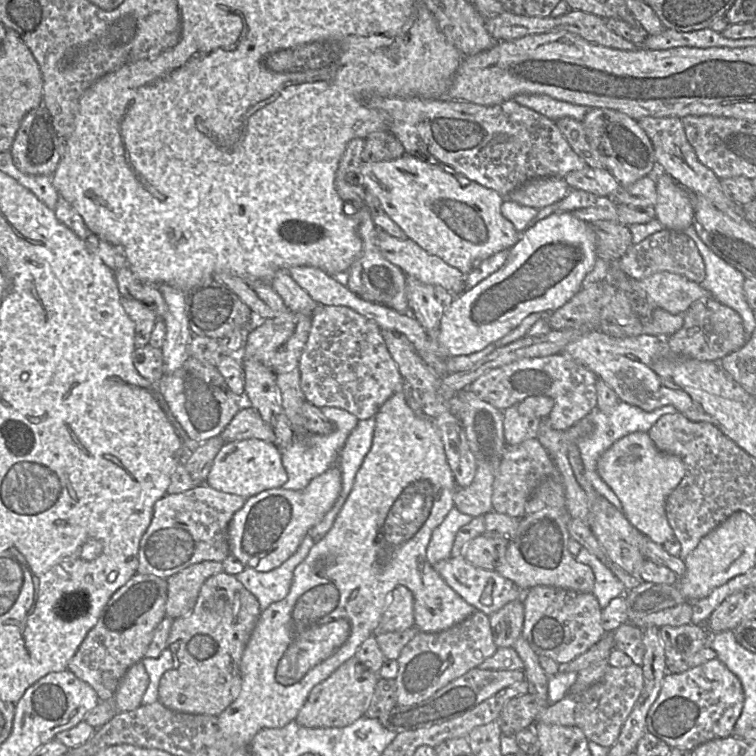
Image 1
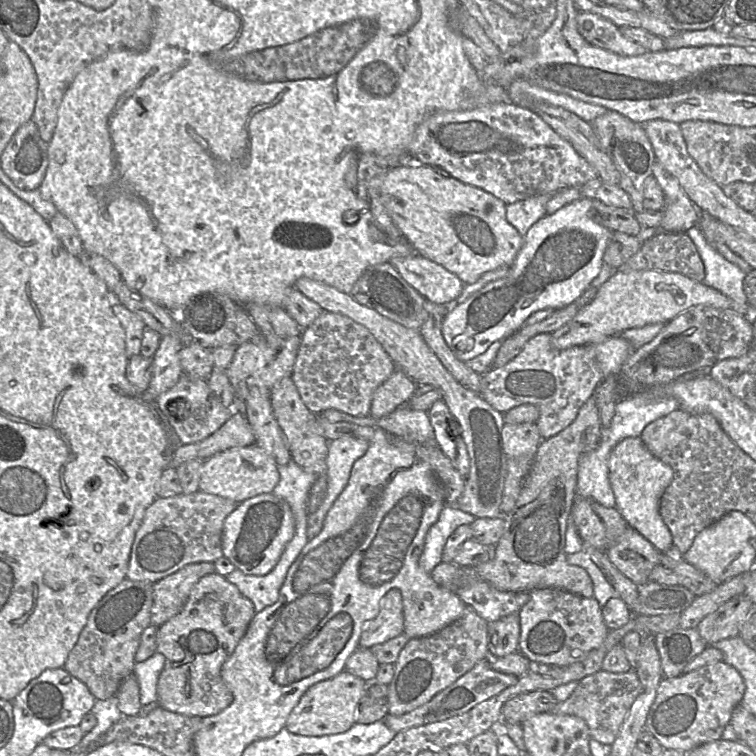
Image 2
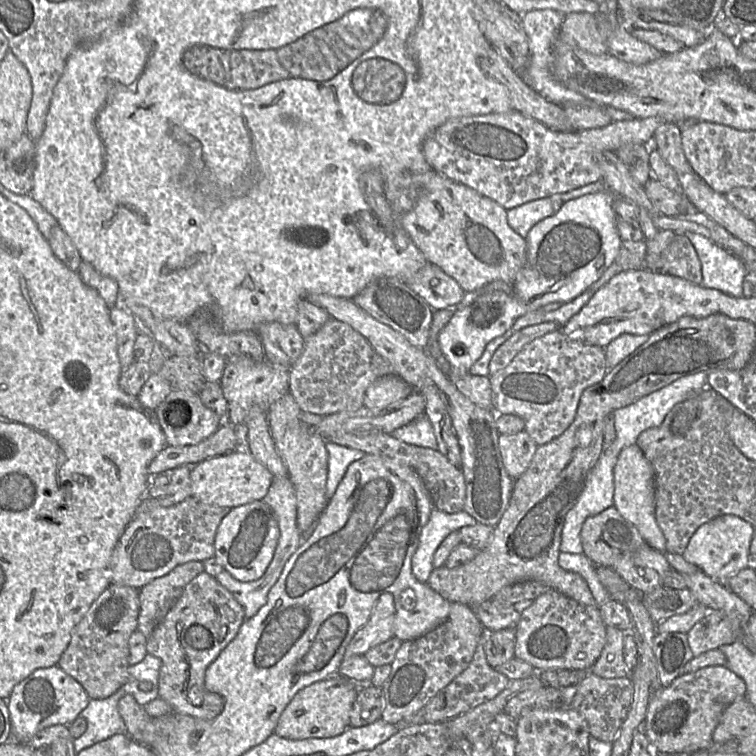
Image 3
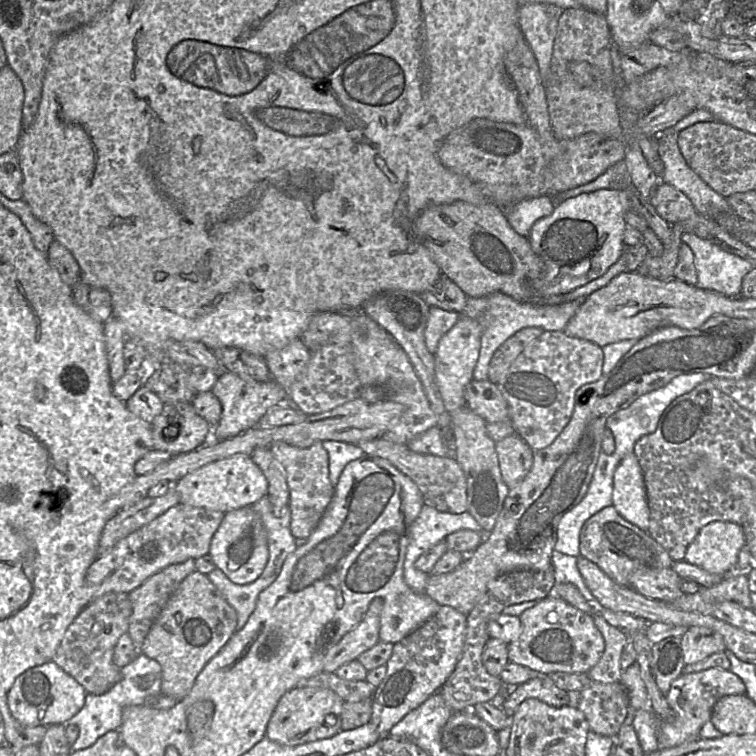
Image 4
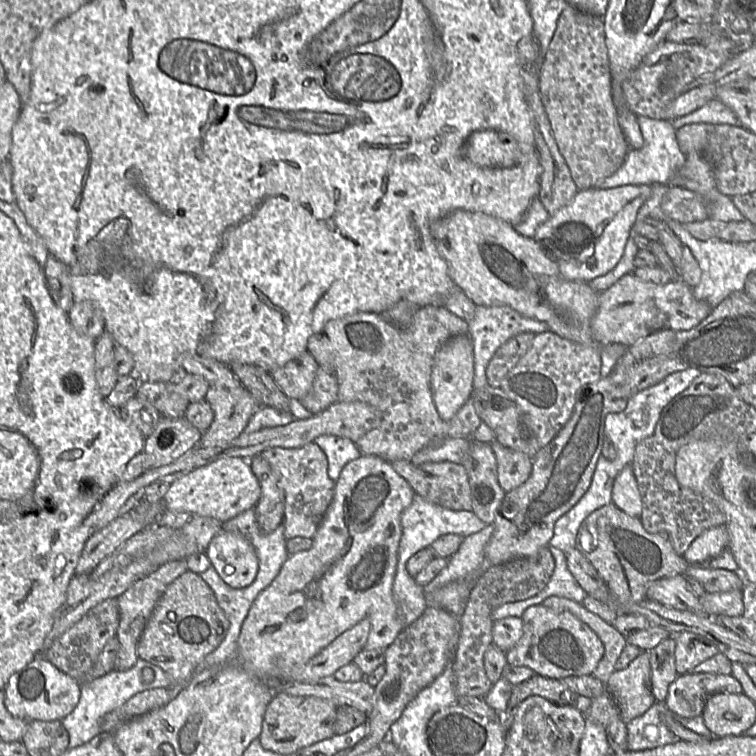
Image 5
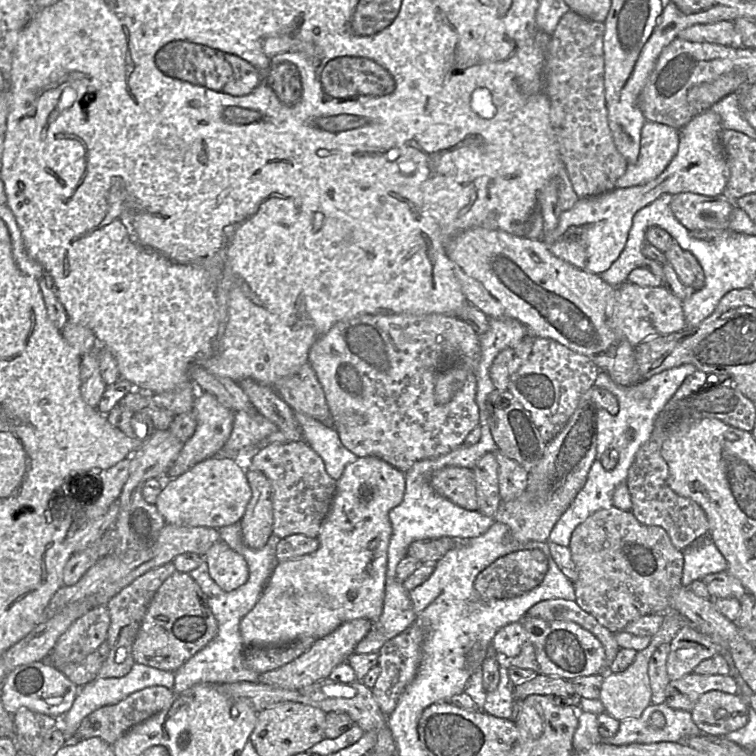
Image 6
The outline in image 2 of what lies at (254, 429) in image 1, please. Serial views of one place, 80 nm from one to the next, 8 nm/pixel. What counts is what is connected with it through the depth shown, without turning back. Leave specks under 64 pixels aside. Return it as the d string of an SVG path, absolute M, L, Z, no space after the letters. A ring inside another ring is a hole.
M236 408L228 420L204 440L182 444L173 453L170 466L178 467L192 460L207 460L213 455L234 447L254 444L255 437L243 409Z

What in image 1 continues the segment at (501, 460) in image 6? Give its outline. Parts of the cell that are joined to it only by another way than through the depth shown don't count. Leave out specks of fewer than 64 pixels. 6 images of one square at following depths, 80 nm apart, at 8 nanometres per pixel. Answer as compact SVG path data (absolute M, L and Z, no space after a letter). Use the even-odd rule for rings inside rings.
M517 405L504 410L504 440L506 445L516 445L537 438L541 418L522 415Z

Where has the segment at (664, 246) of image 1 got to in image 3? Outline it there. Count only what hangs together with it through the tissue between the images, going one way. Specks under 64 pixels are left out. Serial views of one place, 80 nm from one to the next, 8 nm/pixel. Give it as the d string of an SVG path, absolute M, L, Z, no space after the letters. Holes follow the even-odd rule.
M676 234L658 257L646 256L645 268L649 270L677 276L695 284L702 282L701 262L694 246L684 234Z

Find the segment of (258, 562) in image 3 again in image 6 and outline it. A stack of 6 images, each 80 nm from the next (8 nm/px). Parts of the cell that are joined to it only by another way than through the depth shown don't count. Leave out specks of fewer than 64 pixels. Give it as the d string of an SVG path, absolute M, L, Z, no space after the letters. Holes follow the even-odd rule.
M219 540L204 555L211 578L225 592L231 592L245 584L249 570L245 558L226 542Z

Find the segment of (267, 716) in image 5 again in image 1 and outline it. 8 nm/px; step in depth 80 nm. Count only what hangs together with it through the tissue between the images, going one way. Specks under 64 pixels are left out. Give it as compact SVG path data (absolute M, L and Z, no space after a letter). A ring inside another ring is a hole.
M354 656L341 664L327 679L312 688L295 721L307 728L343 728L365 714L376 683L378 673L368 670Z

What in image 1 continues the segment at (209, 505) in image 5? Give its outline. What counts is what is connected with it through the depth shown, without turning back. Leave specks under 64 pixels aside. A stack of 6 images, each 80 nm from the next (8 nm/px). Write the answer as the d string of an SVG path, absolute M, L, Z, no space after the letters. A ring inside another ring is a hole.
M252 438L225 443L217 453L204 483L218 491L249 498L264 490L282 487L287 478L281 449L274 443Z

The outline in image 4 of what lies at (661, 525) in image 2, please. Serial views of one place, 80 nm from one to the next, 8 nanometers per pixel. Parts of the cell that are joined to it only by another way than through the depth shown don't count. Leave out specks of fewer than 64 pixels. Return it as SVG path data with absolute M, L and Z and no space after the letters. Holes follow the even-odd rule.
M633 452L620 461L614 472L612 506L624 519L647 532L650 514L646 489Z

